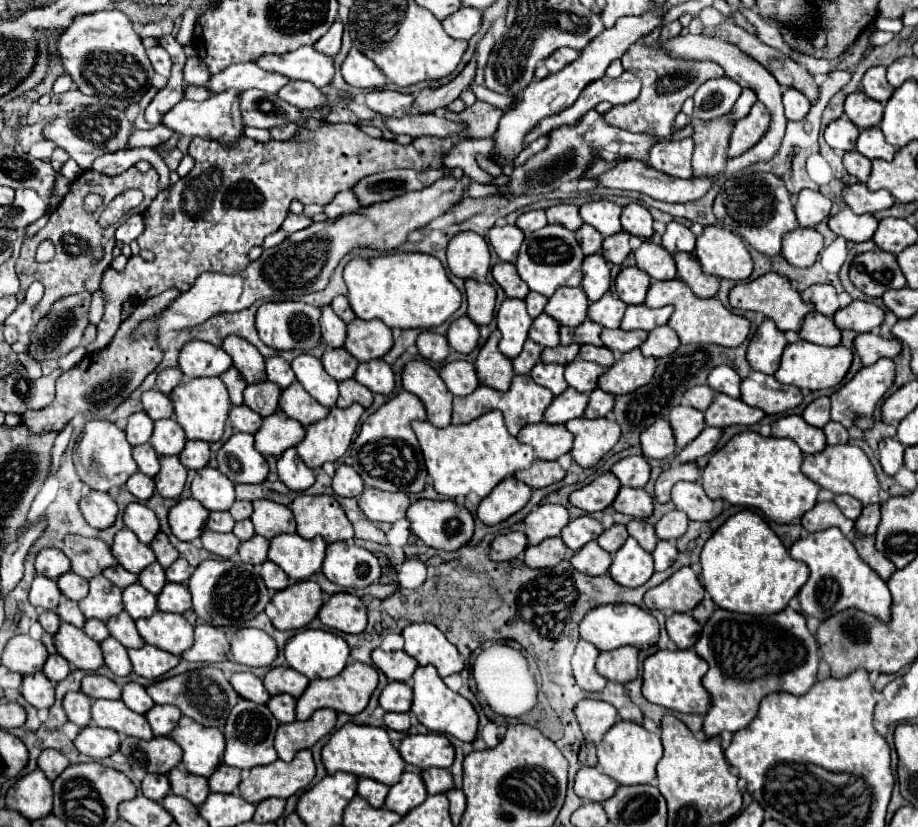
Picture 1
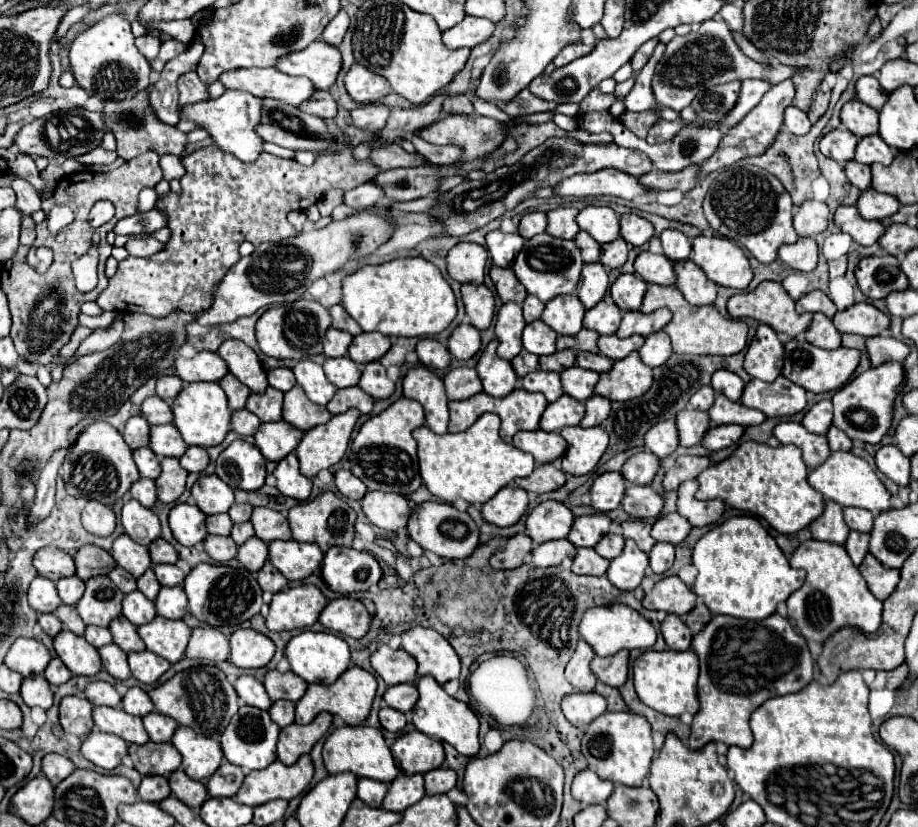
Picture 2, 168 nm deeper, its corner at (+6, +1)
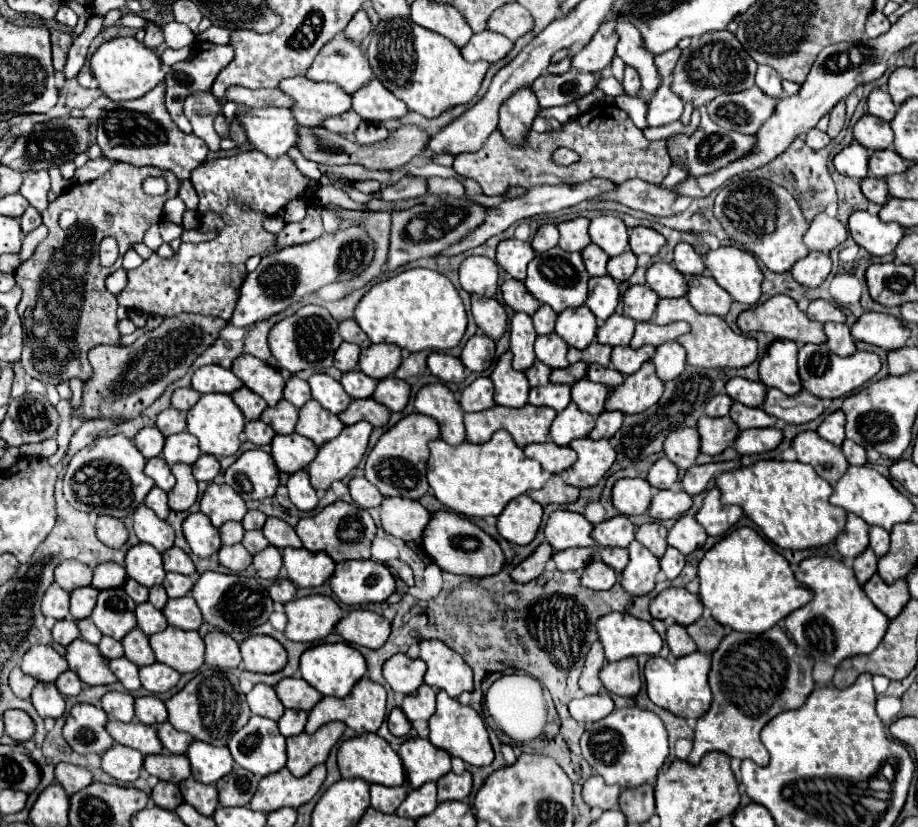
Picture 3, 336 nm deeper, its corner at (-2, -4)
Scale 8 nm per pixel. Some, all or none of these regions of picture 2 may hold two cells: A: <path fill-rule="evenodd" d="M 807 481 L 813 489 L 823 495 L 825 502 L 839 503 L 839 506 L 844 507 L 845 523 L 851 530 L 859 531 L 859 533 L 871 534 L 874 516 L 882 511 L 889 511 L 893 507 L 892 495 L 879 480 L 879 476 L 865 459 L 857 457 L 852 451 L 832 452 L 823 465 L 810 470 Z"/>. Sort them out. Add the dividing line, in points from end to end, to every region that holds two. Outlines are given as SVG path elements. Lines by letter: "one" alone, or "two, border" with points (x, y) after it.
A: two, border (844, 507), (859, 507), (869, 510), (874, 515)

